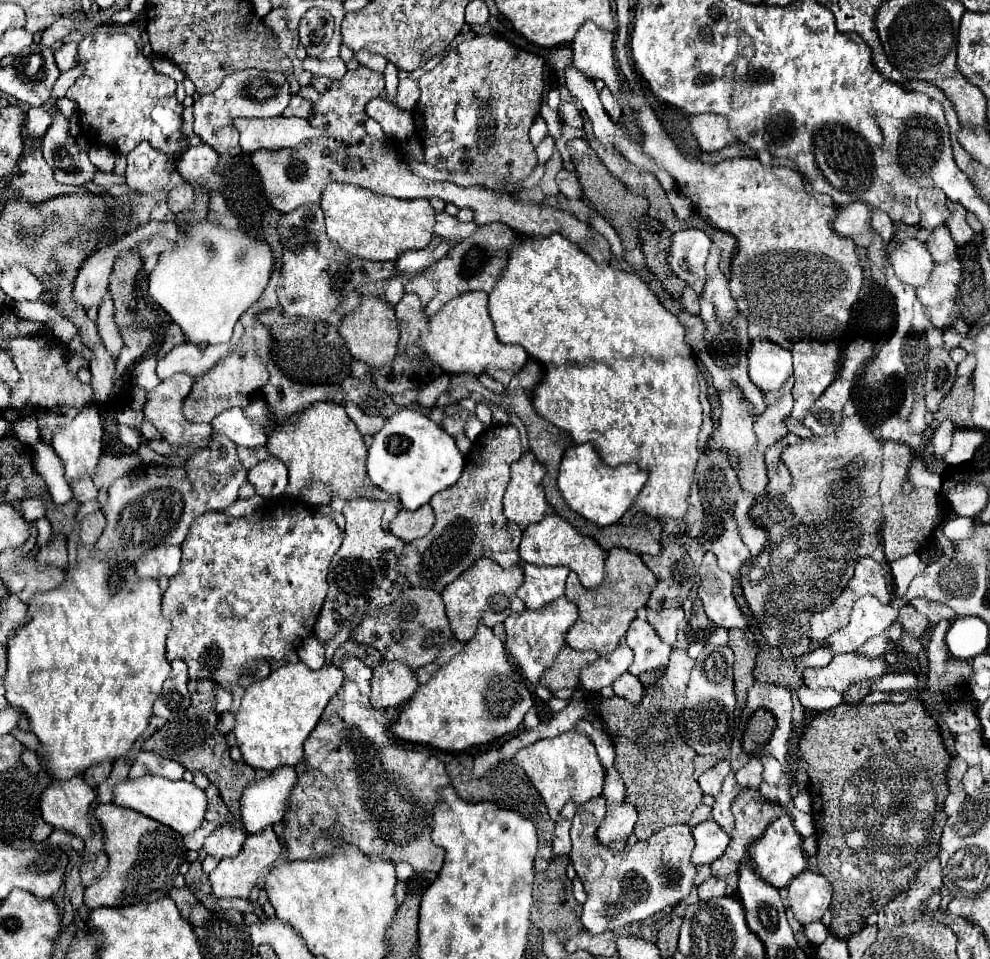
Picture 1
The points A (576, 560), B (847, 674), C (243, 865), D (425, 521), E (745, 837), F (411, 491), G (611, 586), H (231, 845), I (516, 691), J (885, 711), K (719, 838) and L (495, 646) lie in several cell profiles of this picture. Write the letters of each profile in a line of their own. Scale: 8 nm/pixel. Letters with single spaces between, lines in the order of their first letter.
A
B
C
D
E
F
G
H
I L
J
K

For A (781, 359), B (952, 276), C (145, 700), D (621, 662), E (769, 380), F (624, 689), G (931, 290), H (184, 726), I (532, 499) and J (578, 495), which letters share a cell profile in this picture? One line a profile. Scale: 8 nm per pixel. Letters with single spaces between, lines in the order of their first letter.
A E
B G
C
D
F
H
I
J

